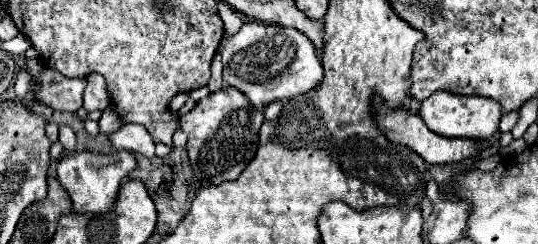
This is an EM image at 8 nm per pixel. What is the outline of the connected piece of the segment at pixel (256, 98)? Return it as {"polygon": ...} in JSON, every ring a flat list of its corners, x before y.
{"polygon":[[245,22,231,40,221,40,219,54,223,56,223,80,241,90,253,106,267,106,273,100,305,94,323,80,323,66,317,50,297,28]]}

